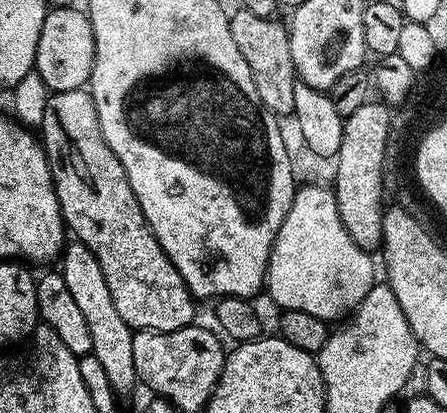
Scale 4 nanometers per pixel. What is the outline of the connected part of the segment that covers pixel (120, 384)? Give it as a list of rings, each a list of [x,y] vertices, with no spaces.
[[[70,241],[63,246],[60,270],[90,330],[92,336],[90,354],[96,357],[96,361],[100,361],[115,395],[125,397],[132,394],[134,387],[139,386],[136,364],[132,361],[132,337],[135,328],[130,327],[128,321],[124,321],[124,317],[120,317],[119,311],[116,310],[112,293],[108,289],[108,281],[104,281],[104,269],[100,269],[100,261],[92,257],[92,249],[88,249],[88,245]]]

